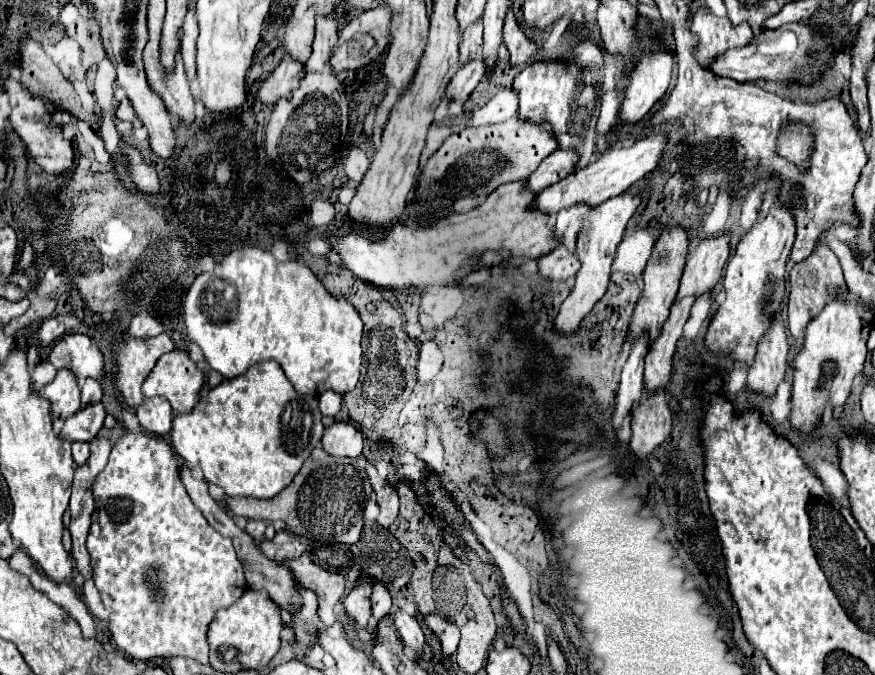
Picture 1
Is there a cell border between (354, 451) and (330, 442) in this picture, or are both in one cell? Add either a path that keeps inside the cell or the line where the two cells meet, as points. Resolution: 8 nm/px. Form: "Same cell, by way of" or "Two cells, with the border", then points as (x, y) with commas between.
Same cell, by way of (342, 443)

